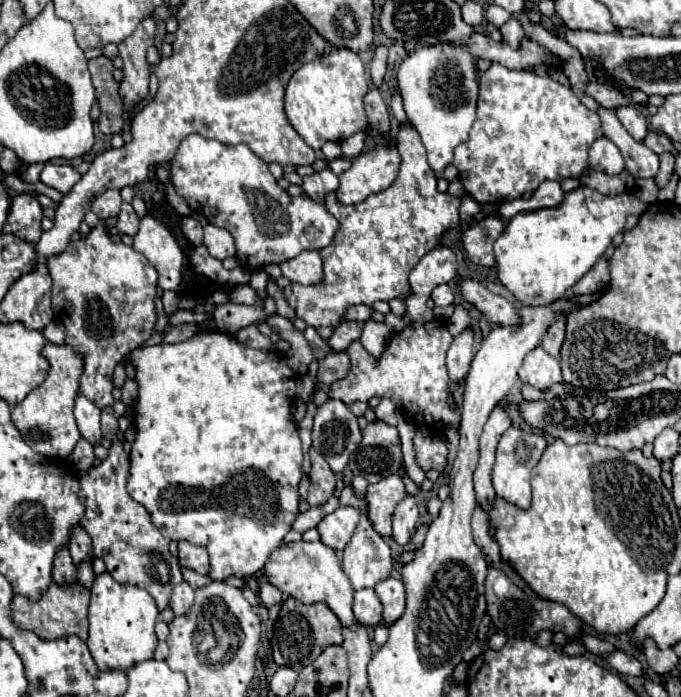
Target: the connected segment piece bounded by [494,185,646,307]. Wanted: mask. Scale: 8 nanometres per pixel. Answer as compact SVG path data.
M582 185L566 193L560 207L518 213L508 221L494 245L498 279L522 305L536 307L554 303L604 255L614 235L624 229L626 215L640 215L644 209L646 203L634 195L606 197Z

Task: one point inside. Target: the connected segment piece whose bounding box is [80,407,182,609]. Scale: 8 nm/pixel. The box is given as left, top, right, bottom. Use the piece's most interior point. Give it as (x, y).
(123, 536)

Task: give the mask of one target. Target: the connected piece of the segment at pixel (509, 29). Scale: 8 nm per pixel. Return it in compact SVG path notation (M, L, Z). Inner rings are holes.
M510 17L510 21L506 21L502 27L500 27L502 35L504 35L504 41L512 47L518 47L520 45L520 39L524 37L524 27L522 23L516 19L516 17Z

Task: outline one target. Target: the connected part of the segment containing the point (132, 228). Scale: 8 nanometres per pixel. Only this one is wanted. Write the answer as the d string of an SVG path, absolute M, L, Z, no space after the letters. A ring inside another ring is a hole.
M122 203L122 211L118 215L118 223L116 223L116 229L122 233L122 235L130 235L134 237L138 233L138 215L134 213L132 205L130 203Z

